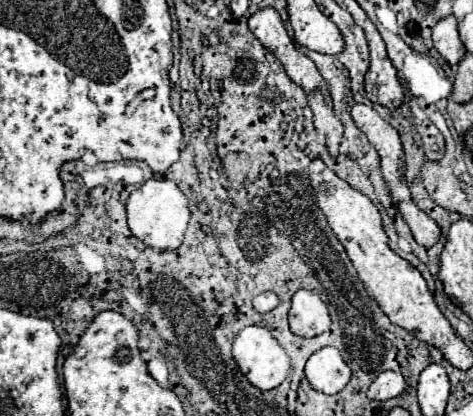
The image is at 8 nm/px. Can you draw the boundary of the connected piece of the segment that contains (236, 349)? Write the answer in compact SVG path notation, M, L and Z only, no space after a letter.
M247 326L233 340L233 358L239 364L245 378L259 390L277 388L291 370L291 360L287 352L279 346L273 334L265 326Z

